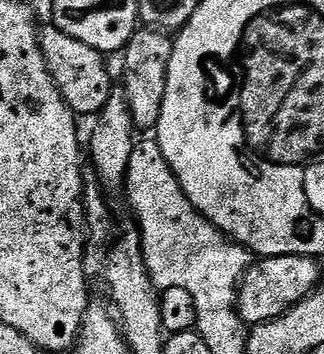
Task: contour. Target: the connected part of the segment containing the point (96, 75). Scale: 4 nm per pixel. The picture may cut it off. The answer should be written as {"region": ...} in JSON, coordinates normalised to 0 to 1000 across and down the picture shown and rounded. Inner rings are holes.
{"region":[[[148,65],[120,85],[123,141],[142,167],[142,189],[191,268],[191,280],[219,302],[225,319],[293,325],[327,302],[327,280],[340,280],[352,249],[346,206],[333,198],[324,153],[290,144],[290,133],[265,133],[265,121],[241,121],[241,110],[216,110],[204,88],[176,71]]]}

